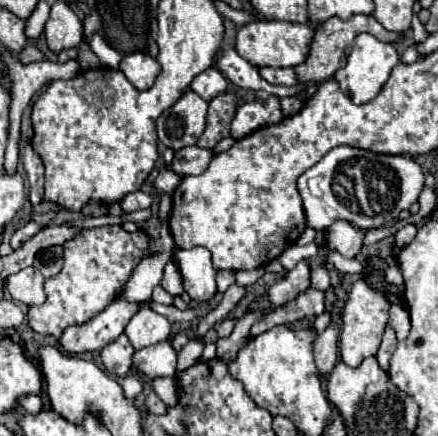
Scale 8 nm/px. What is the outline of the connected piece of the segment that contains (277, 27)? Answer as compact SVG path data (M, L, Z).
M258 20L244 24L236 34L236 52L244 56L252 66L296 66L302 64L308 54L308 44L314 36L314 30L308 24L294 24L286 20Z

